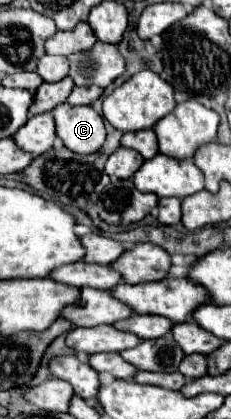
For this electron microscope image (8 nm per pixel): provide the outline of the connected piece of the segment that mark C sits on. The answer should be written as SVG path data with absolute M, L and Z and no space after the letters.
M68 103L54 107L56 135L64 145L80 155L90 155L98 151L106 139L104 119L90 105L72 107Z

